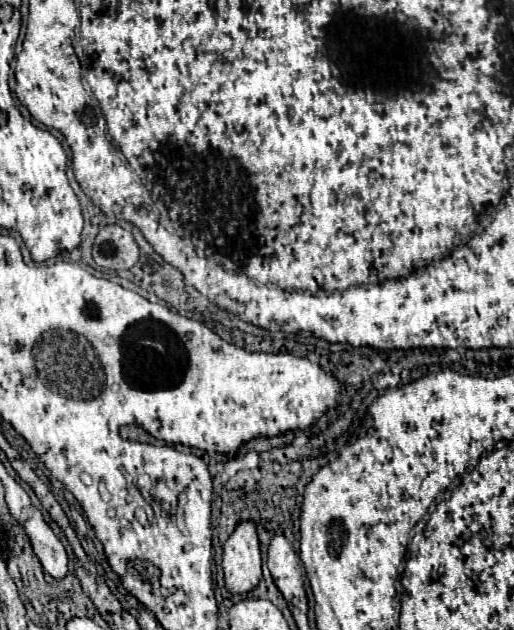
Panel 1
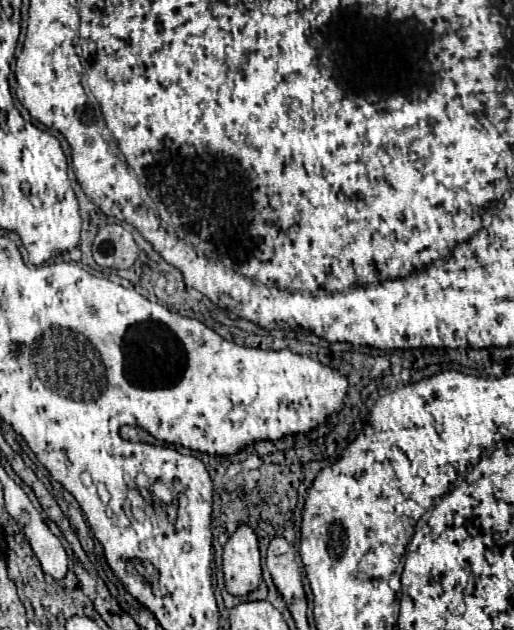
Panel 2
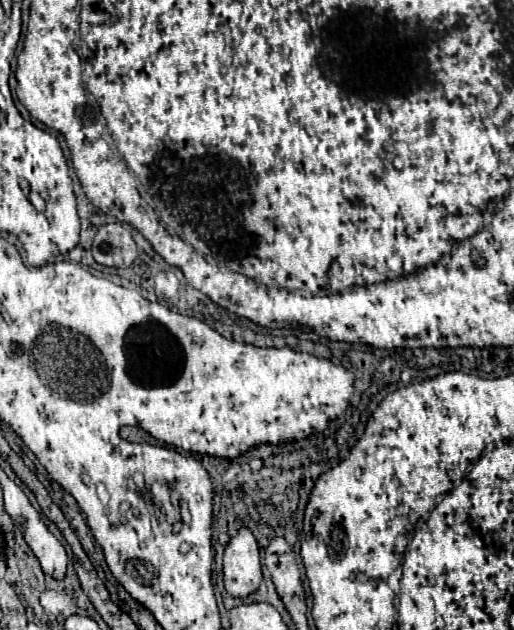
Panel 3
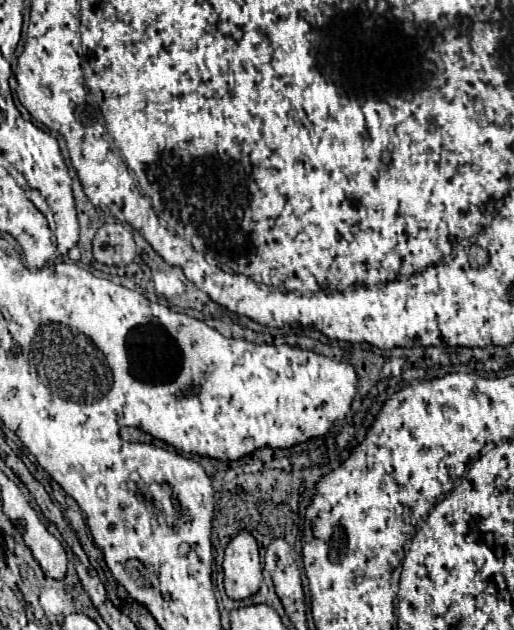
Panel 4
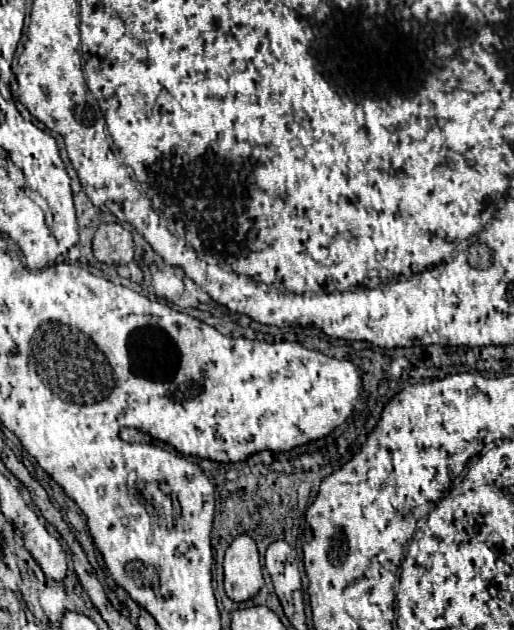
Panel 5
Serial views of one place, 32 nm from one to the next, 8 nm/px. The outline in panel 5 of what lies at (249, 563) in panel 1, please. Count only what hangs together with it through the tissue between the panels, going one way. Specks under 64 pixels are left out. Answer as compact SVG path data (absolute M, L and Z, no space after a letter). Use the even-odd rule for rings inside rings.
M240 534L228 546L224 556L224 588L230 600L244 602L264 586L262 566L258 562L256 542Z

